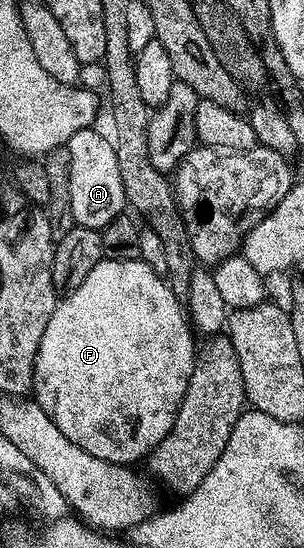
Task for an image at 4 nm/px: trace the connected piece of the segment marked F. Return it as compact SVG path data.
M105 259L98 262L94 271L90 271L90 275L86 275L84 282L65 297L68 298L65 301L63 298L57 304L54 315L50 315L50 323L46 323L46 331L42 334L42 343L38 343L31 396L40 404L42 411L46 411L46 415L50 415L50 419L56 424L58 431L62 431L62 435L66 435L66 439L70 439L70 443L82 447L82 451L90 451L90 455L115 465L131 466L136 463L132 461L143 462L152 449L158 447L158 443L162 443L162 439L166 439L170 427L174 427L174 419L178 415L182 395L186 391L192 367L196 363L198 341L196 345L195 339L192 338L194 329L190 324L189 314L186 312L181 298L174 295L167 280L161 274L154 272L146 262L139 259L134 261Z

